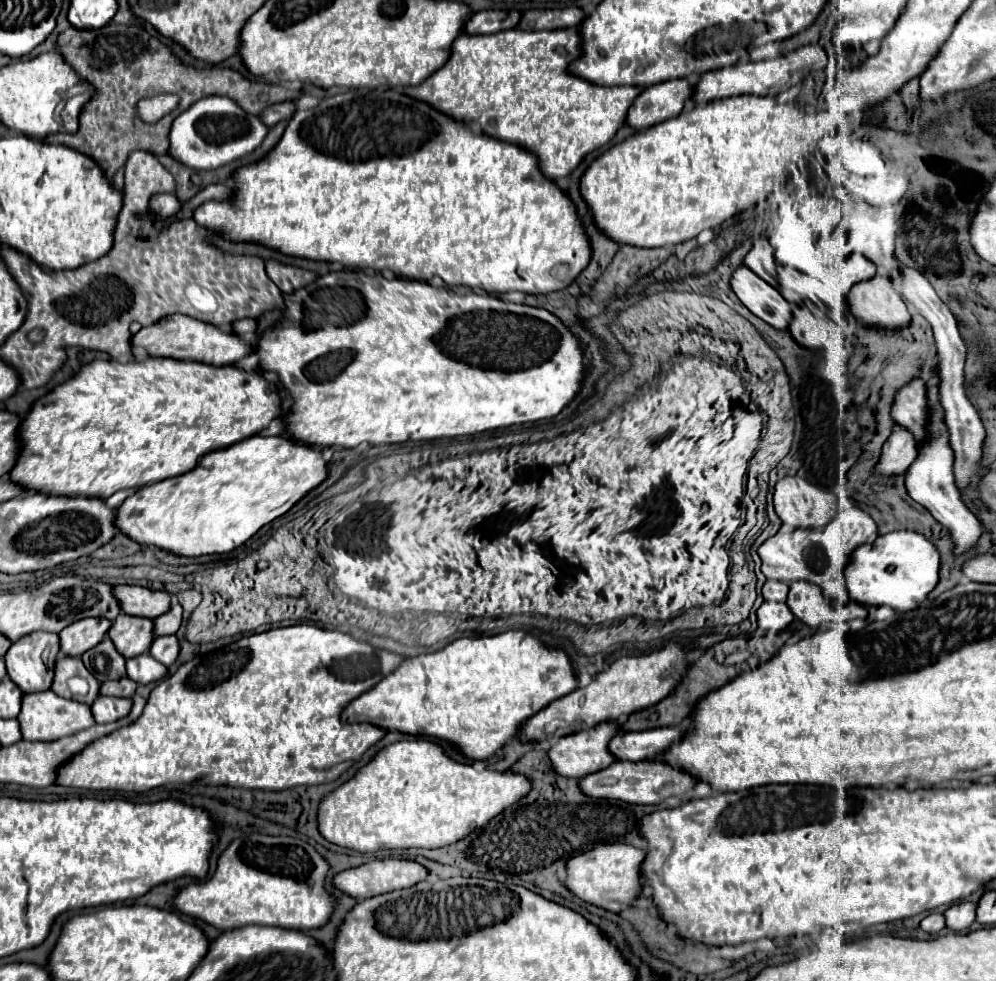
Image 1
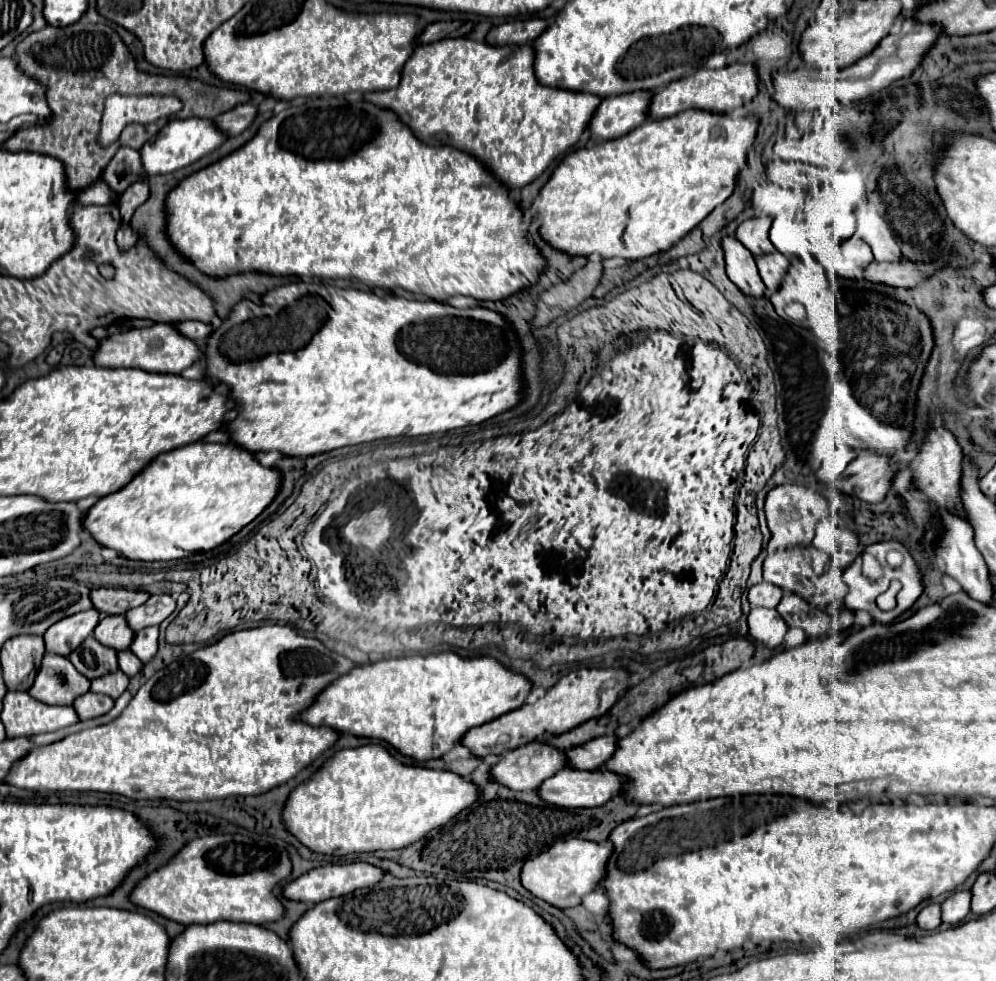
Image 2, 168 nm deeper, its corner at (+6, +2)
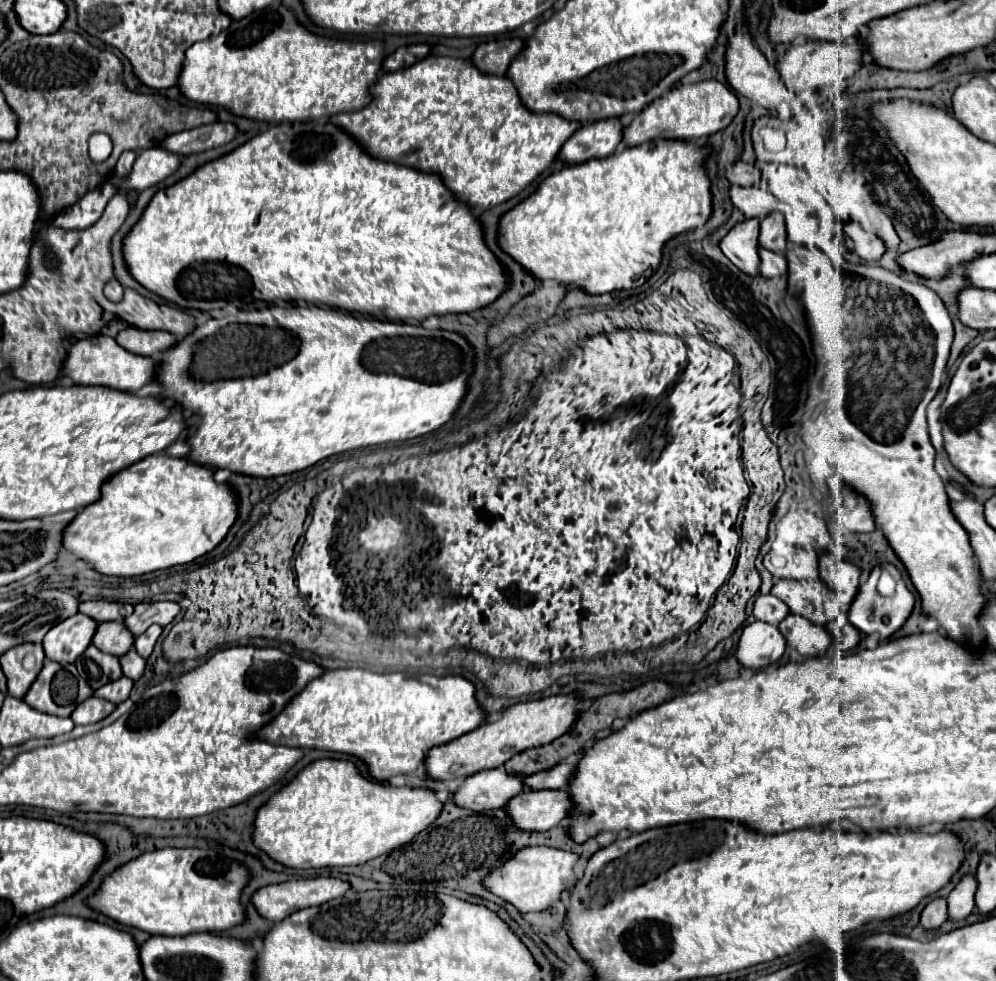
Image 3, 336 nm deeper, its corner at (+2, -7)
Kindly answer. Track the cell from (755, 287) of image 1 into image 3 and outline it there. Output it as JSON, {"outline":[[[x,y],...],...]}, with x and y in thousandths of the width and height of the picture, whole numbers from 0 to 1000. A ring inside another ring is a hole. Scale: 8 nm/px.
{"outline":[[[746,223],[724,244],[724,256],[732,262],[736,270],[744,272],[744,276],[752,280],[762,280],[760,240],[762,240],[762,225]]]}

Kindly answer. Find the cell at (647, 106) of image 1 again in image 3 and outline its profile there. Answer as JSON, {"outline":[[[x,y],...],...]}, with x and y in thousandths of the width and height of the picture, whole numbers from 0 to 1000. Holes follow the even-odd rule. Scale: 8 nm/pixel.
{"outline":[[[619,121],[583,127],[563,150],[561,162],[565,166],[583,166],[597,160],[609,160],[623,146],[623,134],[626,129]]]}

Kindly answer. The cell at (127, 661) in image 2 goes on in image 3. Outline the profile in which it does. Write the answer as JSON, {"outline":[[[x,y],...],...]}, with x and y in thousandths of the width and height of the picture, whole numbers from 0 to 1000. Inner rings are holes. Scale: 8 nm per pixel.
{"outline":[[[132,662],[121,670],[121,682],[123,682],[126,690],[138,694],[146,684],[146,672],[142,668],[138,668],[138,664]]]}

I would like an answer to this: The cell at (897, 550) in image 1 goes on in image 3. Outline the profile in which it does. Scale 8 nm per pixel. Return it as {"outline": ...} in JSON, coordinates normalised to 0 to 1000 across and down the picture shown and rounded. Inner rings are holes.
{"outline":[[[893,576],[893,584],[895,584],[897,590],[901,592],[899,607],[895,607],[895,609],[883,607],[883,602],[881,602],[881,584],[877,584],[877,586],[872,588],[872,592],[870,592],[868,596],[864,596],[862,607],[860,607],[860,611],[854,615],[854,623],[852,623],[852,633],[854,633],[864,645],[868,645],[868,647],[881,645],[885,655],[889,655],[889,653],[913,631],[913,627],[915,627],[915,623],[917,623],[917,615],[919,615],[919,609],[917,609],[917,604],[911,600],[905,584],[903,584],[897,576]],[[887,629],[893,629],[893,633],[889,635]]]}

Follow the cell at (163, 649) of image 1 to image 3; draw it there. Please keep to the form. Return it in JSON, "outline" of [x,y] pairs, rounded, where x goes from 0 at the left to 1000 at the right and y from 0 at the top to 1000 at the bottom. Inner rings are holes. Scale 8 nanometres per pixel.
{"outline":[[[152,637],[144,647],[140,647],[140,649],[136,651],[136,662],[138,662],[138,666],[140,666],[144,672],[148,672],[148,670],[154,666],[154,660],[156,660],[162,643],[164,643],[162,637]]]}

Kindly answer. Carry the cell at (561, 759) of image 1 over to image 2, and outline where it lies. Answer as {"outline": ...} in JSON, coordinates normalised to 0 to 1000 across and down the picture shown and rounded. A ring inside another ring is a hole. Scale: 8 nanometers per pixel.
{"outline":[[[533,756],[517,762],[495,779],[495,793],[513,805],[535,805],[543,801],[547,793],[559,789],[567,781],[567,769],[571,765],[555,765],[547,756]]]}

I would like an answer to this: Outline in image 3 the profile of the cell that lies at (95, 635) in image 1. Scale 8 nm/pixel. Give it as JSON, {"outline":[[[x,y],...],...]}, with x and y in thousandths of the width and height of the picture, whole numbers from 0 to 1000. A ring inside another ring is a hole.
{"outline":[[[77,625],[55,639],[43,651],[45,668],[57,676],[73,676],[91,655],[97,635],[83,625]]]}

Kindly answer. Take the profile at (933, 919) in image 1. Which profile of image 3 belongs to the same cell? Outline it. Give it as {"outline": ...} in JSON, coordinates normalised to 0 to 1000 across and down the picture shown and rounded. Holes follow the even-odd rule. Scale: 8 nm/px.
{"outline":[[[943,914],[931,920],[931,925],[925,931],[925,943],[929,947],[941,947],[951,937],[951,916]]]}

